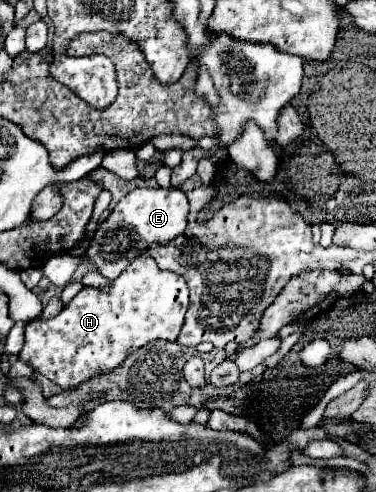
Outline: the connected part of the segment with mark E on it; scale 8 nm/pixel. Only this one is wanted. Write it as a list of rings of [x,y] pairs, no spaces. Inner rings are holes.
[[[178,188],[132,190],[128,196],[124,196],[118,202],[116,210],[108,216],[108,220],[104,224],[100,224],[100,228],[92,236],[86,256],[92,260],[92,264],[98,268],[98,272],[104,278],[114,280],[114,276],[118,276],[118,272],[122,272],[122,268],[130,262],[130,258],[144,254],[152,242],[166,244],[172,238],[176,238],[178,234],[182,234],[188,224],[186,216],[188,216],[188,198]],[[122,228],[128,228],[128,230],[122,230]]]

